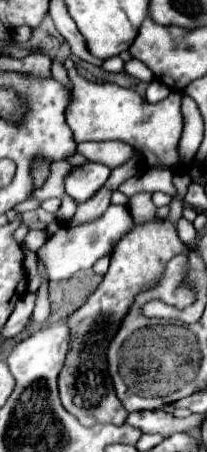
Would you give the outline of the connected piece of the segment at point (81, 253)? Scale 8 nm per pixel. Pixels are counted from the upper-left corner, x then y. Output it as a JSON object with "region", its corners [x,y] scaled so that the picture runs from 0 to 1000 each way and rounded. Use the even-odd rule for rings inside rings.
{"region":[[[536,454],[498,485],[469,485],[449,493],[411,493],[391,502],[362,502],[362,507],[324,507],[324,502],[295,502],[275,511],[275,520],[256,520],[188,555],[179,564],[198,569],[198,577],[217,582],[227,591],[227,604],[237,604],[237,622],[295,622],[295,617],[333,617],[343,608],[362,608],[372,600],[411,600],[411,595],[440,595],[459,586],[469,573],[507,569],[507,564],[536,564],[546,560],[546,546],[565,542],[565,533],[585,524],[604,524],[633,507],[643,507],[643,485],[623,476],[623,462],[594,458],[594,454]]]}

